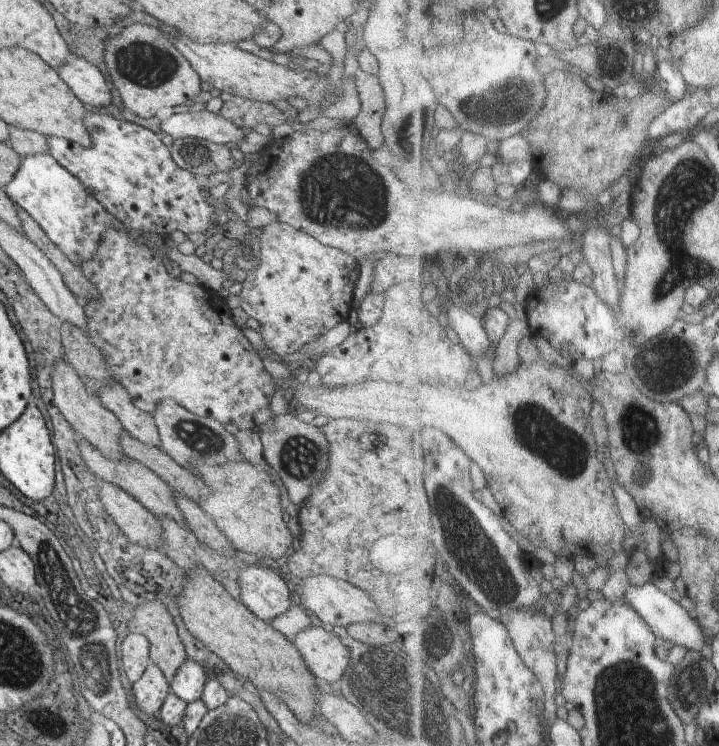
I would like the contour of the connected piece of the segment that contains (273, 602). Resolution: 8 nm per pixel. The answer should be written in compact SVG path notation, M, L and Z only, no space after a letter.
M244 563L232 571L241 589L239 599L264 622L271 624L291 607L290 592L282 580L280 567L270 569Z

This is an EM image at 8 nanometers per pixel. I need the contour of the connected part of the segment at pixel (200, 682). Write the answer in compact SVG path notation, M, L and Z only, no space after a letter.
M187 658L169 681L170 692L187 703L200 699L208 679L205 672L198 662Z

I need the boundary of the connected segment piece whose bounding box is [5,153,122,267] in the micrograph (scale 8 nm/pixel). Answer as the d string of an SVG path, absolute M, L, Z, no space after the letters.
M50 153L21 158L20 168L5 188L5 193L15 206L20 206L24 212L28 212L40 224L52 244L56 244L70 258L70 262L79 267L94 258L101 238L104 238L104 232L108 228L122 226L122 222L116 222L112 214L102 208L102 204L82 182L56 162Z

